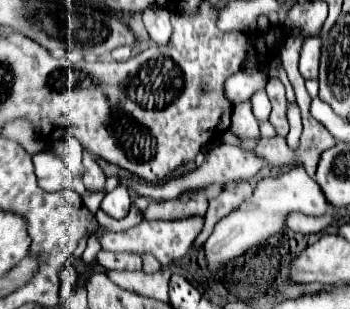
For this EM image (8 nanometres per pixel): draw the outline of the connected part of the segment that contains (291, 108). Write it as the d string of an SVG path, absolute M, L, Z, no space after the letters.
M289 103L287 105L287 121L289 121L289 135L287 135L287 141L291 147L297 147L297 141L299 141L299 135L301 135L301 115L299 115L299 109L297 109L297 103Z

